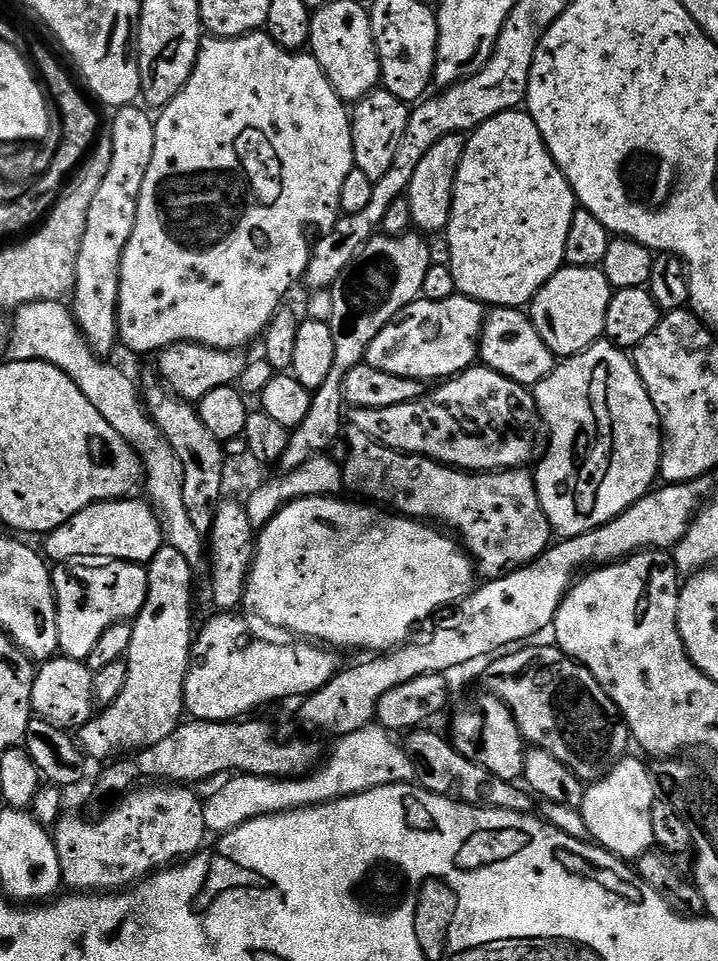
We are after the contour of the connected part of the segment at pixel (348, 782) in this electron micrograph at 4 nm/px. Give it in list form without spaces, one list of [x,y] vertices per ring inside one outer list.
[[[375,722],[362,726],[362,730],[354,730],[354,734],[346,734],[335,741],[336,749],[332,757],[325,759],[311,776],[301,776],[298,780],[275,780],[265,776],[246,776],[232,774],[223,781],[224,785],[204,800],[204,813],[209,833],[223,834],[230,832],[258,818],[259,816],[276,816],[279,812],[293,812],[296,808],[313,808],[315,804],[329,804],[332,800],[341,800],[347,796],[357,796],[382,786],[395,784],[416,784],[418,773],[416,763],[408,757],[407,747],[400,744],[393,733],[388,732],[381,724]]]

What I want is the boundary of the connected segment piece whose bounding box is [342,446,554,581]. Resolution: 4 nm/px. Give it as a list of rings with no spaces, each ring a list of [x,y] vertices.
[[[368,447],[372,448],[352,452],[348,456],[348,461],[343,461],[343,487],[347,491],[357,492],[360,495],[357,497],[361,501],[395,510],[399,515],[414,520],[435,522],[443,526],[449,533],[458,537],[459,543],[475,561],[475,571],[479,575],[481,572],[485,581],[497,580],[524,567],[525,564],[531,564],[553,543],[553,529],[548,524],[547,516],[540,505],[536,477],[531,471],[510,468],[507,472],[473,474],[458,468],[450,468],[425,456],[411,456],[409,452],[396,452],[392,448]]]

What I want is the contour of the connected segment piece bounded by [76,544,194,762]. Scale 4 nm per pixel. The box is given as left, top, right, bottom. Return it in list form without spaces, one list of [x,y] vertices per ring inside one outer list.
[[[166,544],[147,565],[148,582],[147,598],[142,610],[133,621],[131,646],[126,657],[128,665],[126,686],[118,698],[107,705],[100,716],[94,716],[86,726],[76,734],[77,743],[87,757],[108,762],[119,756],[143,751],[157,745],[169,737],[173,730],[182,722],[184,707],[185,676],[191,664],[191,649],[194,643],[194,628],[192,632],[192,572],[189,561]]]

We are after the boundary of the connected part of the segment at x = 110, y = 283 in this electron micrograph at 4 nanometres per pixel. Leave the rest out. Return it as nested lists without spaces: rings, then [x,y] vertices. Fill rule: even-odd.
[[[129,106],[119,109],[113,115],[116,117],[113,118],[112,129],[110,129],[112,138],[110,170],[106,170],[106,178],[102,178],[102,186],[98,186],[98,194],[94,194],[94,202],[90,202],[90,214],[86,218],[86,234],[82,234],[82,250],[78,250],[78,270],[74,293],[76,304],[71,305],[71,310],[81,332],[88,339],[89,346],[97,354],[105,354],[104,352],[110,351],[112,347],[117,347],[120,335],[116,315],[118,314],[122,254],[126,250],[126,242],[130,242],[130,234],[134,234],[134,222],[138,218],[138,198],[142,194],[142,182],[146,182],[146,170],[150,170],[150,158],[154,158],[156,121],[147,114],[149,115],[143,107]]]

